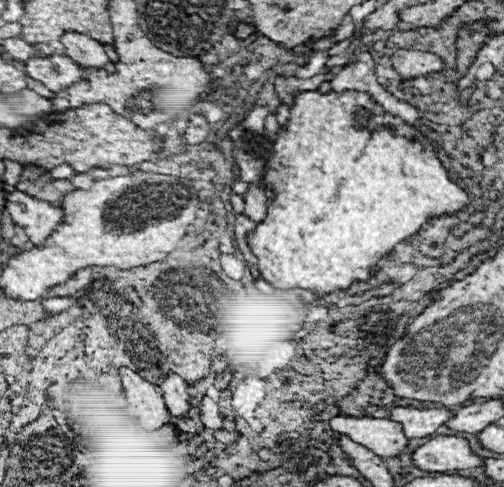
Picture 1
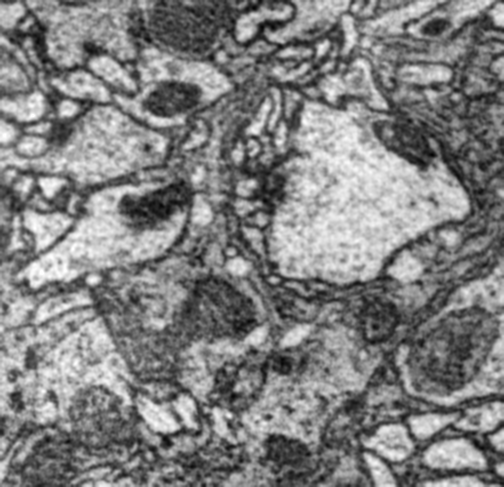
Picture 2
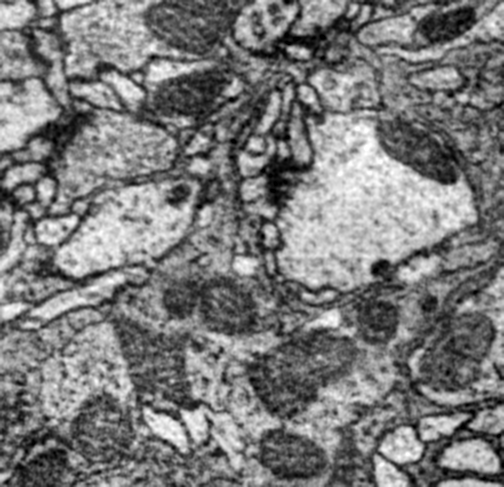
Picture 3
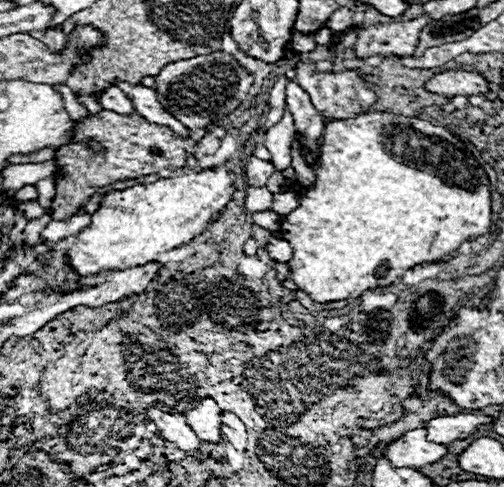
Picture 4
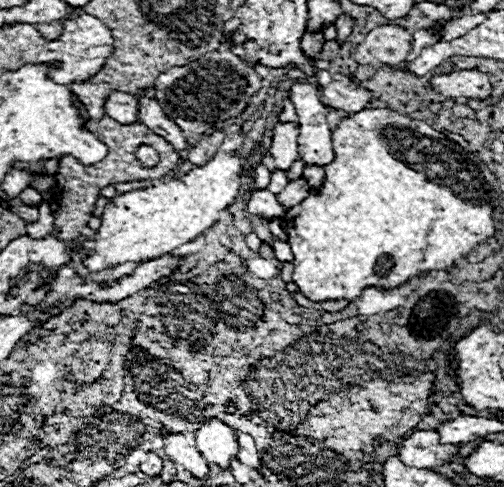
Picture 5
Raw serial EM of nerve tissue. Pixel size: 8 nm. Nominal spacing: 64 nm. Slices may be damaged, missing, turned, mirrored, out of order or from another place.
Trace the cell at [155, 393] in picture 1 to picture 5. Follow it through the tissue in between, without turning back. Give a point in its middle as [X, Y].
[183, 448]

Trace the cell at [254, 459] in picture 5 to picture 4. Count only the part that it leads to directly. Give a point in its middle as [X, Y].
[235, 430]

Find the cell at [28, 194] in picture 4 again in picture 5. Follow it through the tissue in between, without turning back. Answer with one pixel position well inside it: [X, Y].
[30, 198]

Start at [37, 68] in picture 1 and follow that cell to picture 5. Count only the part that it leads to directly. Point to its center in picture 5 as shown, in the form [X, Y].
[124, 108]

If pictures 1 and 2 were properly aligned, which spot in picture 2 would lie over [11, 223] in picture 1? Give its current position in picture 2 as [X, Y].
[16, 229]

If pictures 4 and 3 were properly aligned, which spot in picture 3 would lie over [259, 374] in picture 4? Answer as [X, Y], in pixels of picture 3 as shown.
[262, 376]

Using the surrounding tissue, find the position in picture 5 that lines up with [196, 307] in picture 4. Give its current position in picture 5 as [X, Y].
[201, 307]

